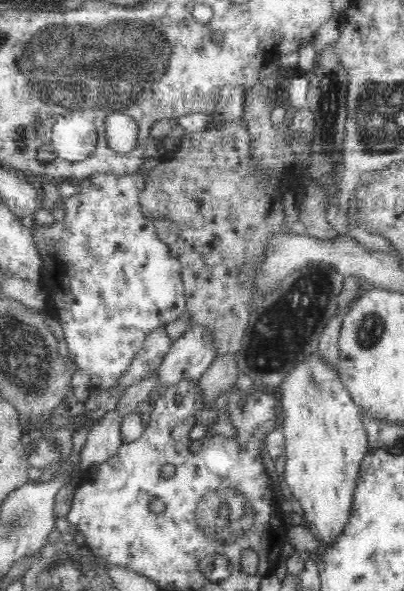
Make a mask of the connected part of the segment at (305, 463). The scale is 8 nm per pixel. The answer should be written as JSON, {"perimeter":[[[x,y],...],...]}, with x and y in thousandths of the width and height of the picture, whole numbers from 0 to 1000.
{"perimeter":[[[777,599],[743,613],[681,658],[700,699],[698,731],[705,739],[708,772],[703,812],[715,821],[728,846],[745,853],[777,910],[812,924],[849,900],[874,853],[879,821],[899,777],[908,772],[908,733],[889,687],[874,680],[864,662],[839,640],[837,624]]]}

